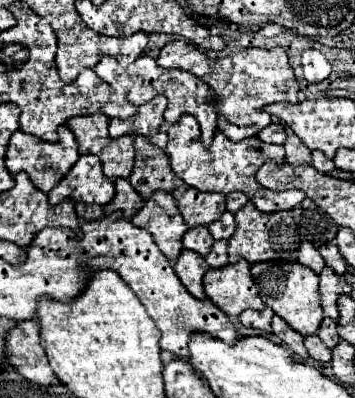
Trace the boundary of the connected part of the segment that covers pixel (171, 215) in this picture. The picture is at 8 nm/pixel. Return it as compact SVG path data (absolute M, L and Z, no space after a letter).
M156 191L130 221L136 227L146 229L154 237L160 251L170 261L176 261L182 251L182 237L188 231L188 225L180 217L176 201L172 201L170 193Z

